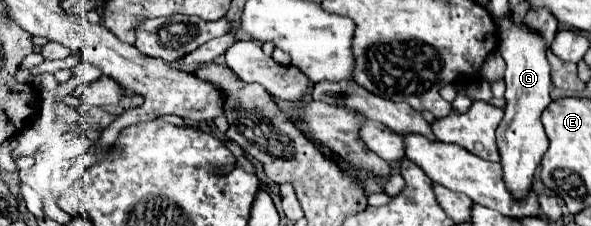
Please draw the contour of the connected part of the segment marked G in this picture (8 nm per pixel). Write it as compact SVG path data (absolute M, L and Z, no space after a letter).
M514 24L500 32L500 54L506 60L506 108L500 126L496 128L500 164L504 172L504 184L514 200L528 198L532 190L534 170L540 164L544 150L548 150L548 136L540 122L542 110L548 106L550 98L550 64L546 60L546 46L540 34L524 30L524 26Z

